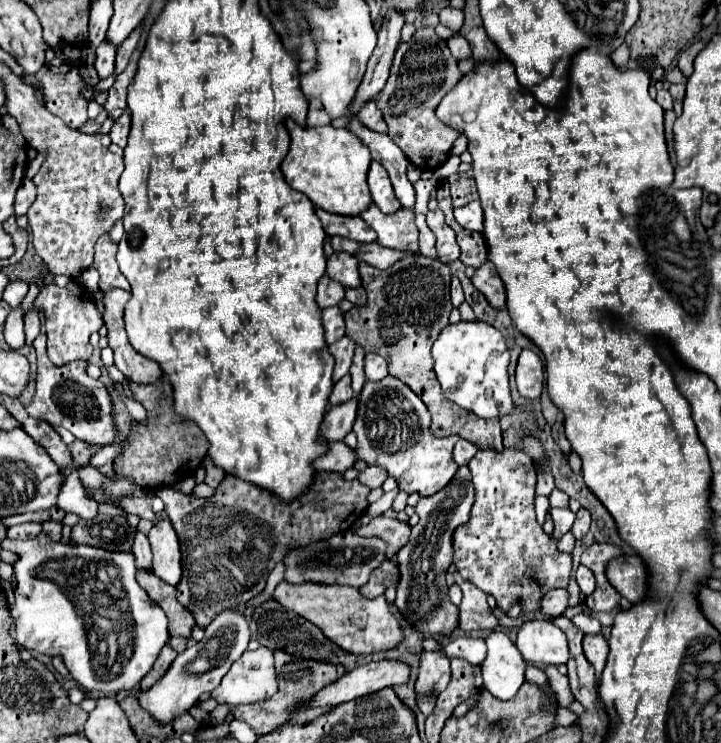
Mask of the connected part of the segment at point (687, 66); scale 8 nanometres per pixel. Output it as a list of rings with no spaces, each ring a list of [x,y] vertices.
[[[699,41],[699,43],[693,43],[691,47],[687,47],[683,53],[681,53],[681,57],[679,57],[679,61],[677,61],[677,67],[681,69],[681,73],[685,75],[685,77],[689,77],[691,75],[691,71],[693,71],[693,59],[697,57],[697,53],[699,53],[699,49],[703,49],[703,41]]]

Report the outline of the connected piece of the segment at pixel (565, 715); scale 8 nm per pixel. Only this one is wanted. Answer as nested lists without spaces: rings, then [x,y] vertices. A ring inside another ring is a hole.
[[[559,707],[555,719],[559,719],[559,721],[553,721],[553,727],[569,727],[575,721],[575,713],[571,713],[565,707]]]

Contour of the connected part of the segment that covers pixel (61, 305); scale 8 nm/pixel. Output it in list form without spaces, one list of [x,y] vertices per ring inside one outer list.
[[[71,281],[67,287],[45,285],[33,305],[39,307],[45,313],[47,337],[49,337],[47,349],[49,349],[49,359],[55,365],[65,365],[65,363],[71,363],[71,361],[91,357],[93,347],[89,343],[89,335],[93,331],[99,331],[103,321],[101,321],[101,315],[99,315],[95,303],[91,301],[91,295],[87,293],[85,287],[81,287],[75,281]]]

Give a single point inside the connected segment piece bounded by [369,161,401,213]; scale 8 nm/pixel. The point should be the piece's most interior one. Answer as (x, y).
(383, 196)

